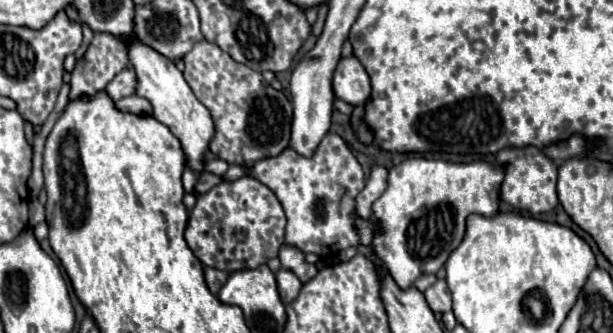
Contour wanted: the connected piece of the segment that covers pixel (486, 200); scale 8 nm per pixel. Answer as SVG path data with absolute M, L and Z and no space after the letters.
M408 158L390 170L386 192L372 204L376 224L372 248L400 290L408 290L418 276L436 274L444 266L464 238L468 214L492 216L498 212L502 180L504 170L492 162L450 164Z

